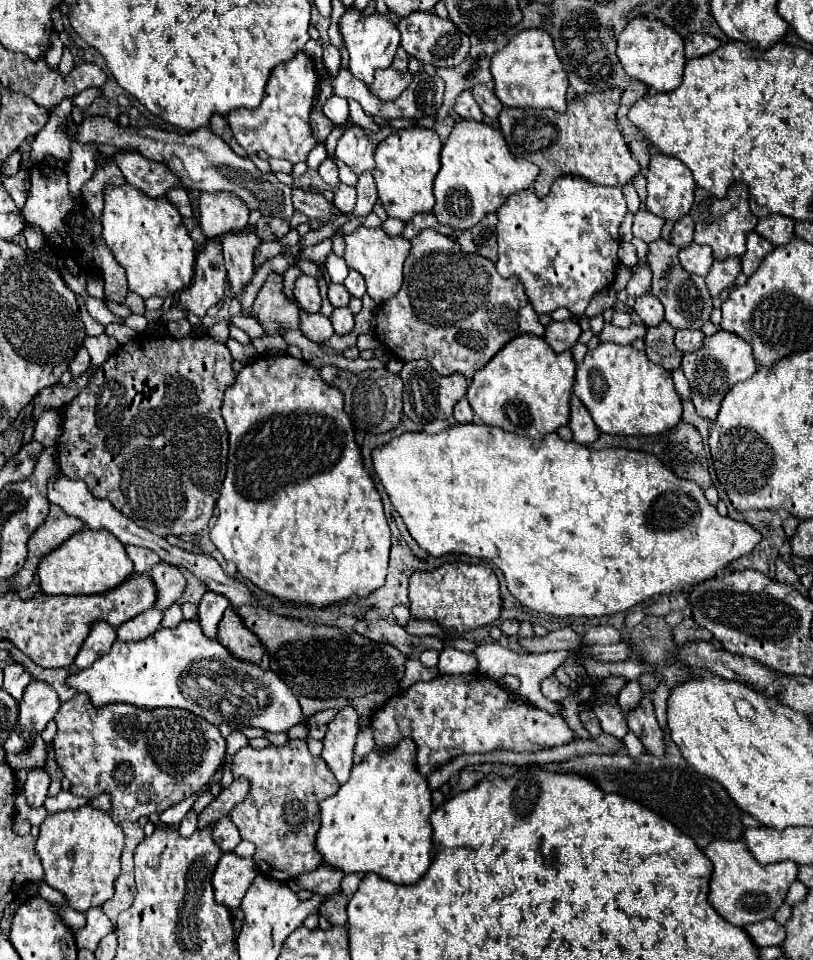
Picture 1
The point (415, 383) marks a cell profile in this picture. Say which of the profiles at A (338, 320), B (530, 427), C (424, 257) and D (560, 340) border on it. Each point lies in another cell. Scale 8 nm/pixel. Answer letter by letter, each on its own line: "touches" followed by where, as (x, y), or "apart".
A: apart
B: touches (466, 389)
C: touches (437, 371)
D: apart

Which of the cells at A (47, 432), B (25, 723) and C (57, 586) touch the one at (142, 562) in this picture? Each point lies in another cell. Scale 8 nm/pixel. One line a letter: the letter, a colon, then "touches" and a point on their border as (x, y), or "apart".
A: apart
B: apart
C: touches (130, 559)

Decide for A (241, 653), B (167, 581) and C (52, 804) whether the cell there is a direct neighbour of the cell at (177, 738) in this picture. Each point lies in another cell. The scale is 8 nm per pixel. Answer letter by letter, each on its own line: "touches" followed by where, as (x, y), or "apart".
A: apart
B: apart
C: touches (78, 795)

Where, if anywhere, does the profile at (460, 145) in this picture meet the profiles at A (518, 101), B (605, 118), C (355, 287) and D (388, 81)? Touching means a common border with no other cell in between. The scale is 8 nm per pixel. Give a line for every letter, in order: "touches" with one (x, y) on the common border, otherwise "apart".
A: apart
B: touches (520, 157)
C: apart
D: apart

